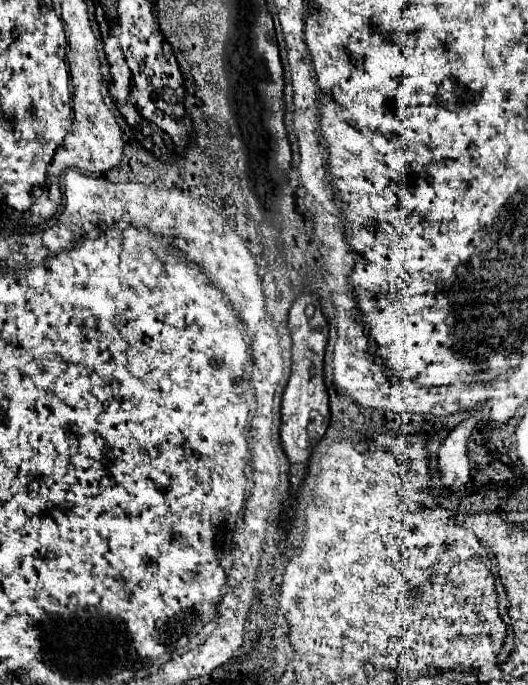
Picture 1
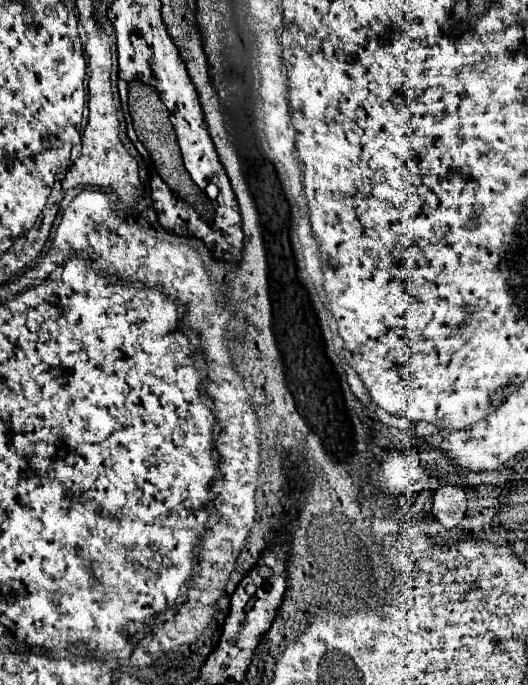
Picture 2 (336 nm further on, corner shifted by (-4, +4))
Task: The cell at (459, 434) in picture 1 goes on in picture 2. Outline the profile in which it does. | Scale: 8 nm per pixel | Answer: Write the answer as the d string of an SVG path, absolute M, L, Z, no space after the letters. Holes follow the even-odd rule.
M443 485L433 495L433 515L435 519L451 529L457 527L467 511L467 497L465 491L453 485Z

